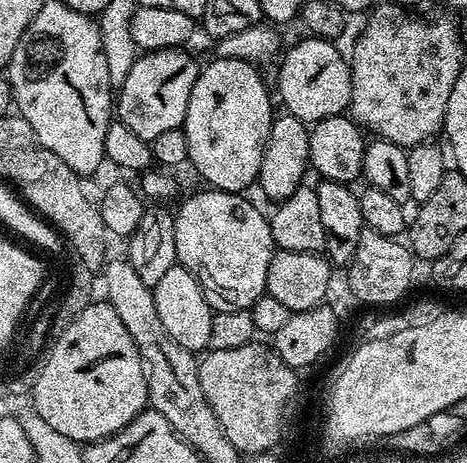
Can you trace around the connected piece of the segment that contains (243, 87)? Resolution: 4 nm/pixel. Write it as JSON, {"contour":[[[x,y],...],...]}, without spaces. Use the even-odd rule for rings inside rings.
{"contour":[[[213,58],[213,61],[209,65],[202,67],[197,73],[197,81],[195,86],[191,90],[191,98],[187,102],[187,114],[185,115],[185,123],[183,125],[183,131],[187,138],[187,146],[189,147],[188,163],[193,164],[193,168],[206,180],[210,189],[218,192],[239,192],[244,193],[245,188],[254,187],[257,175],[261,169],[261,163],[263,162],[263,150],[265,144],[269,140],[269,131],[273,125],[275,119],[275,111],[273,112],[273,104],[269,101],[269,94],[271,96],[270,89],[265,86],[261,77],[257,73],[256,67],[250,61],[247,60],[222,60],[220,58]]]}

